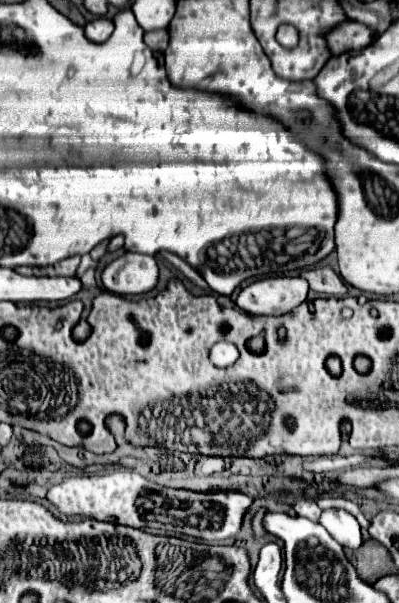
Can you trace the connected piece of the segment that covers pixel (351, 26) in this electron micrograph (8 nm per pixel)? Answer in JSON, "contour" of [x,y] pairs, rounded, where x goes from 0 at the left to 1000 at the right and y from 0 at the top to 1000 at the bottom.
{"contour":[[[862,33],[847,43],[837,43],[812,63],[817,63],[827,90],[852,93],[852,90],[902,83],[902,80],[932,73],[937,70],[937,53],[932,53],[932,46],[922,46],[902,36]]]}

